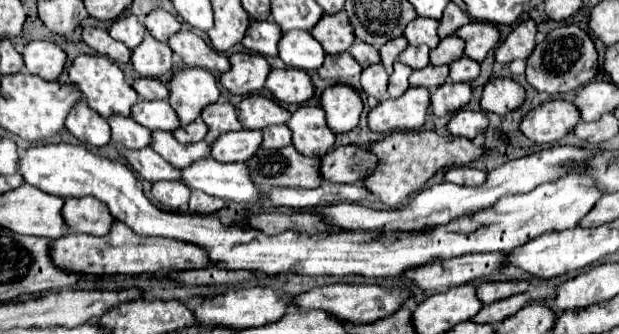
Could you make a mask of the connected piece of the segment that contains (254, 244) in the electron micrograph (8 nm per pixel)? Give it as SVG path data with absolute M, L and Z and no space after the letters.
M42 144L32 146L26 156L20 160L20 174L24 180L48 194L60 196L60 198L84 198L94 196L100 202L104 202L112 216L120 222L124 222L128 228L132 228L140 236L168 236L176 240L188 240L192 244L200 244L202 248L208 248L212 252L212 260L216 264L224 264L232 270L252 270L252 272L264 272L264 274L306 274L306 276L348 276L358 274L366 278L376 276L398 276L406 268L426 264L434 258L448 258L448 256L460 256L460 254L472 254L472 252L508 252L508 248L516 248L516 244L524 244L524 240L532 240L532 236L540 236L546 232L560 232L566 228L574 228L582 216L594 208L594 204L602 198L602 190L596 186L596 180L592 176L578 176L568 174L556 182L540 184L528 194L520 196L504 196L500 198L492 208L486 208L484 212L478 212L476 216L464 216L460 220L452 220L444 226L432 228L432 232L398 232L398 234L384 234L384 236L372 236L366 232L348 232L348 236L316 236L316 240L308 240L308 236L296 236L296 232L284 232L284 236L260 236L260 232L240 232L240 228L232 228L232 224L222 224L218 218L210 216L192 216L192 214L176 214L166 212L154 206L142 192L142 186L138 184L136 174L122 162L114 162L102 156L92 154L90 150L82 146L72 144Z

